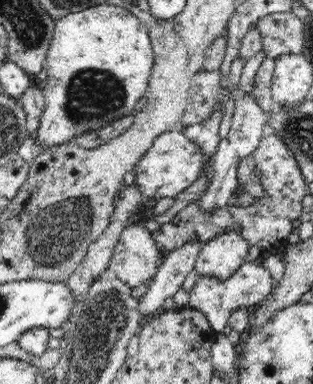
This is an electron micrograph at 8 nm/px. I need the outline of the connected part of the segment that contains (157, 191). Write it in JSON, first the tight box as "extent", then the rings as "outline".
{"extent":[134,128,205,199],"outline":[[[178,128],[162,134],[152,142],[151,150],[142,156],[135,167],[134,182],[138,185],[143,199],[175,198],[196,182],[204,168],[205,156],[202,150]]]}

